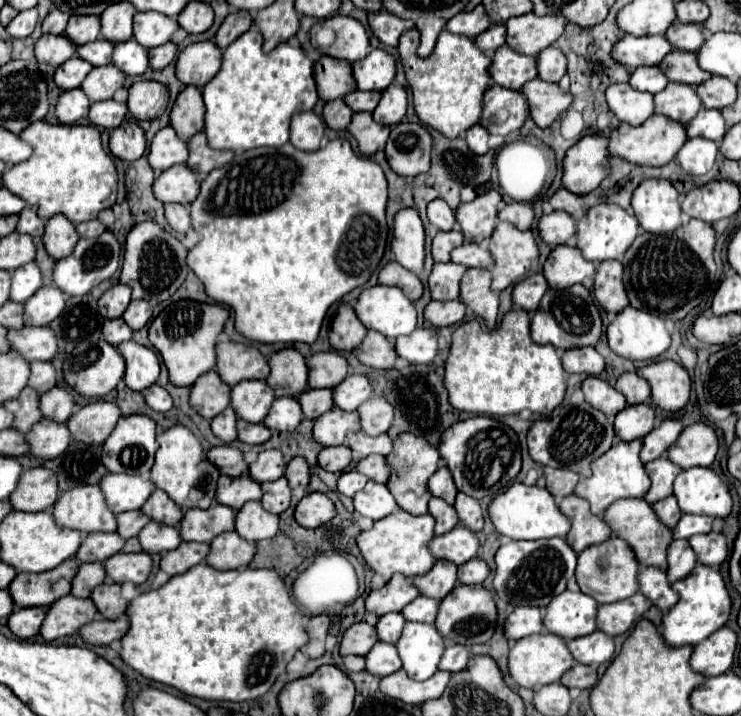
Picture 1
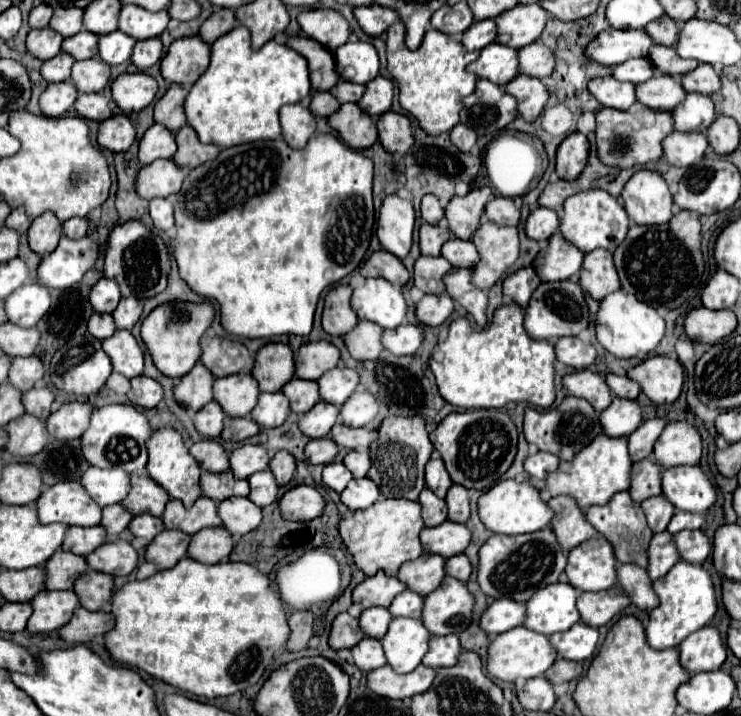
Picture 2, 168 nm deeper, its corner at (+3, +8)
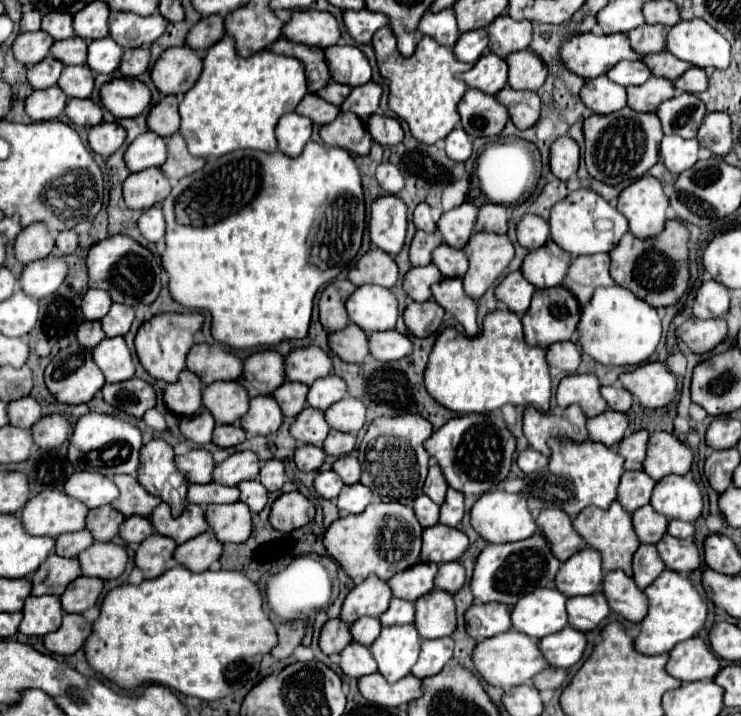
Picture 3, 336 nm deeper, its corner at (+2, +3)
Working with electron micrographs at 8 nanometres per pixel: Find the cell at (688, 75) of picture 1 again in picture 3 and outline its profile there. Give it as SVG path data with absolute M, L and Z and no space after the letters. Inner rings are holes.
M666 50L658 52L658 54L648 54L642 58L642 62L648 66L652 76L660 76L660 78L668 78L668 80L680 78L690 68L690 64L686 64L684 60L678 60L676 56L672 56Z

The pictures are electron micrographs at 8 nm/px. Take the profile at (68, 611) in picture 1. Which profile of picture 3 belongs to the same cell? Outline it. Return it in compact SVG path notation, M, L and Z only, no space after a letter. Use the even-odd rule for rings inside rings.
M28 596L24 600L24 608L22 608L22 622L18 626L18 630L26 636L44 636L48 632L54 632L60 628L62 624L62 604L60 604L60 598L58 596Z

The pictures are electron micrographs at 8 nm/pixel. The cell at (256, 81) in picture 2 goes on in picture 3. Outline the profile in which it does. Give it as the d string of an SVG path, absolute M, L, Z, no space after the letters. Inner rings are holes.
M224 36L218 44L210 46L204 56L204 68L198 78L198 82L184 94L180 102L180 134L184 136L188 150L194 156L224 156L228 152L240 150L240 148L254 148L262 152L276 152L276 136L274 128L282 114L294 112L298 102L306 96L306 76L300 60L294 60L290 56L278 56L268 50L262 50L254 56L242 58L238 56L234 48L234 40Z

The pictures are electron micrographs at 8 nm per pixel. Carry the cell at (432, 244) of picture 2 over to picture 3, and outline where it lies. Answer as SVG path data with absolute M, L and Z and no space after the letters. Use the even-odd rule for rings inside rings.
M418 230L412 238L412 244L410 244L410 264L412 266L426 266L432 262L432 250L442 244L442 238L438 232L434 234L428 234L428 232L422 232Z

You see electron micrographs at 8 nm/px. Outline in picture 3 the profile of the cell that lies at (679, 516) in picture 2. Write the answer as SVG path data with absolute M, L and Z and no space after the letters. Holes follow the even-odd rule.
M670 520L668 522L668 534L674 538L692 538L694 536L694 526L690 522L682 522L682 520Z

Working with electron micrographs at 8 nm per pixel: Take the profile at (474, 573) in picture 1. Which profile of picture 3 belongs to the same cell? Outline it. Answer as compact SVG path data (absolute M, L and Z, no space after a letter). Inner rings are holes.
M446 562L440 564L438 574L434 578L434 586L440 590L446 590L450 594L456 594L466 582L466 572L460 562Z

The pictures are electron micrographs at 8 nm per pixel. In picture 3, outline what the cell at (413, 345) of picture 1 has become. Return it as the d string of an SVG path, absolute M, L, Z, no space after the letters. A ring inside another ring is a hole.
M386 330L386 332L370 332L368 334L368 348L370 356L376 360L400 360L412 350L412 342L408 340L406 334L400 334L396 330Z

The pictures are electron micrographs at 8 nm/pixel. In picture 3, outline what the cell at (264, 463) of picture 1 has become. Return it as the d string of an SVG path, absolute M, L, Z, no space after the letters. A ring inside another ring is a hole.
M236 452L214 466L212 480L224 486L238 486L242 480L258 478L260 462L254 452Z

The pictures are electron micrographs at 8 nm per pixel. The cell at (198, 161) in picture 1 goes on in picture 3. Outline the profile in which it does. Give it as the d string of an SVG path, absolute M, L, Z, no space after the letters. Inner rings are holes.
M178 132L166 138L166 150L168 150L168 158L160 166L160 170L172 182L180 180L182 176L190 176L190 172L196 172L204 164L204 158L196 158L188 152L186 142Z

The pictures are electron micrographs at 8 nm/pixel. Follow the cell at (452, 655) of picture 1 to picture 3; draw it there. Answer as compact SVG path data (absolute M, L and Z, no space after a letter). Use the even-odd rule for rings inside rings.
M434 638L434 640L422 640L420 656L414 668L410 670L416 678L428 678L436 676L446 662L452 658L454 642L452 638Z

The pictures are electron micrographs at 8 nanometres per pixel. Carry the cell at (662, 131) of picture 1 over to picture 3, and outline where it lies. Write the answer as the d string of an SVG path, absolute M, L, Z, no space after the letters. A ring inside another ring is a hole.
M622 108L612 114L592 114L584 120L582 132L586 140L584 162L588 174L612 186L644 176L658 162L658 144L664 136L656 114L640 114L632 108Z

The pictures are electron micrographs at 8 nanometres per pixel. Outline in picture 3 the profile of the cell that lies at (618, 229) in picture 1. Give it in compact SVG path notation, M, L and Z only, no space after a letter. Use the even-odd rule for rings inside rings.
M578 188L570 192L564 200L554 204L548 224L550 238L572 256L610 252L610 248L614 248L614 244L618 244L618 240L628 232L628 220L602 196L588 188Z

